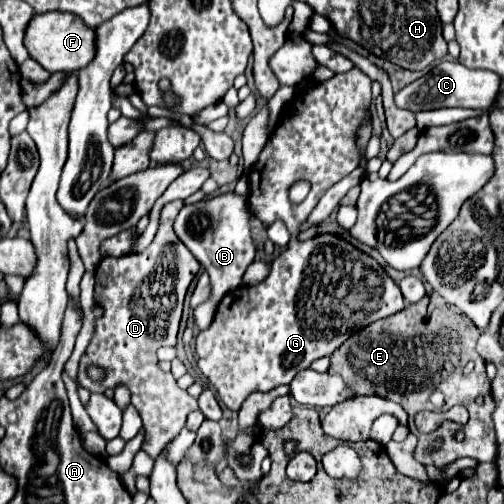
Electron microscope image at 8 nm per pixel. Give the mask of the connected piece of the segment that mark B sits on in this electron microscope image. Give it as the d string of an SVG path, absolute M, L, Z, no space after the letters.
M224 192L218 196L206 196L196 204L186 204L174 222L176 236L184 242L184 246L194 254L194 258L202 264L202 268L210 276L210 298L194 308L194 326L204 330L210 326L216 314L216 306L224 294L238 288L242 284L242 276L246 268L254 262L254 242L250 238L250 210L248 200L236 192Z

